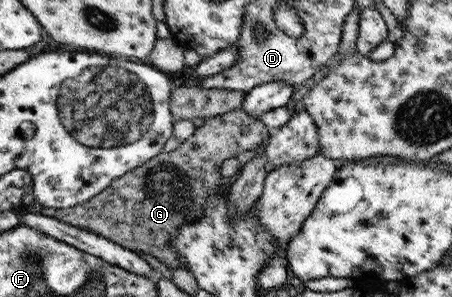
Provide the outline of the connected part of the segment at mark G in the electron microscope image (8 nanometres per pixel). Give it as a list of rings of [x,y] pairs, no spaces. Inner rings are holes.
[[[232,110],[224,114],[203,118],[203,123],[195,127],[192,134],[185,138],[177,148],[170,152],[158,153],[154,158],[144,162],[136,169],[130,170],[128,174],[114,179],[104,190],[96,196],[85,200],[83,203],[75,204],[70,208],[56,209],[54,218],[69,225],[93,232],[103,236],[122,248],[130,249],[132,252],[143,252],[155,256],[166,268],[185,268],[179,256],[173,248],[167,246],[170,237],[175,237],[177,228],[184,223],[189,225],[201,217],[205,200],[208,195],[220,192],[222,184],[227,180],[220,175],[220,166],[224,160],[232,160],[236,153],[244,150],[254,150],[262,139],[271,131],[262,124],[262,121],[248,116],[244,111]]]

